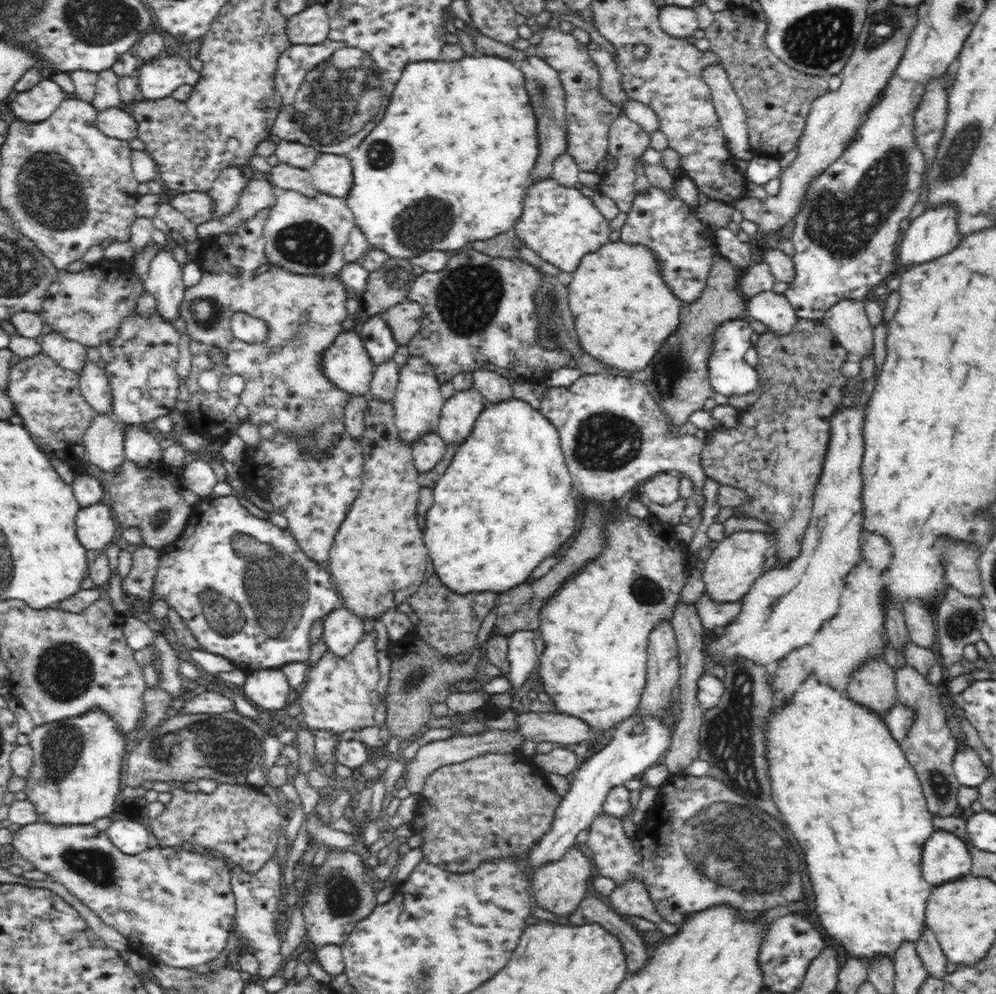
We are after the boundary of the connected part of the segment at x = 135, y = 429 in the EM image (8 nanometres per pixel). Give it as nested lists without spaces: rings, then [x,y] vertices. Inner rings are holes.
[[[128,425],[123,430],[125,460],[141,467],[148,467],[158,462],[163,455],[155,431],[146,430],[135,425]]]

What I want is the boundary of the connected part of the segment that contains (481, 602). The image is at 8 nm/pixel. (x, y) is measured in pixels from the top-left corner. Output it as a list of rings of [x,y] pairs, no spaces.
[[[434,573],[424,579],[420,588],[406,601],[420,619],[415,625],[415,634],[443,655],[459,657],[476,648],[476,634],[482,620],[497,605],[497,598],[498,594],[493,592],[454,594]]]

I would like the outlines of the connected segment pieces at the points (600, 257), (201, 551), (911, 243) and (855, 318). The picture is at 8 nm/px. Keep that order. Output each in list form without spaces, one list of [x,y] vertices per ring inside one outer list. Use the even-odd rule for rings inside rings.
[[[617,240],[604,244],[597,252],[584,256],[570,282],[570,310],[576,324],[580,346],[600,362],[612,368],[635,373],[644,370],[658,354],[668,336],[678,329],[683,303],[666,287],[660,277],[660,263],[652,250]]]
[[[234,494],[223,497],[208,496],[193,506],[193,511],[183,534],[173,543],[161,549],[157,573],[151,590],[151,600],[165,600],[169,608],[173,608],[181,616],[183,623],[190,629],[202,650],[227,658],[237,666],[238,670],[247,673],[264,669],[278,669],[290,663],[304,663],[304,660],[308,660],[310,656],[309,634],[313,624],[334,609],[344,606],[344,603],[340,601],[340,596],[328,569],[323,564],[312,560],[302,550],[288,529],[278,528],[268,519],[265,520],[252,515],[240,504]]]
[[[942,204],[938,208],[927,208],[920,216],[910,221],[907,230],[901,233],[898,244],[898,264],[904,267],[914,267],[940,259],[957,248],[962,240],[957,225],[957,210],[953,204]]]
[[[864,299],[839,300],[825,313],[824,323],[849,353],[866,356],[872,352],[872,327],[868,321]]]

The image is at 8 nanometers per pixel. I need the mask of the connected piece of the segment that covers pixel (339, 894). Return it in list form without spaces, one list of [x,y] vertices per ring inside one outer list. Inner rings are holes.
[[[330,849],[325,856],[324,863],[316,871],[314,871],[312,863],[308,866],[303,866],[301,862],[298,862],[295,869],[295,876],[296,880],[294,882],[297,896],[304,895],[301,906],[303,906],[302,914],[304,915],[305,929],[308,936],[310,936],[311,942],[317,947],[326,944],[343,945],[354,926],[356,926],[356,923],[366,918],[378,905],[376,893],[374,893],[374,889],[372,889],[372,882],[374,880],[373,874],[368,869],[366,862],[362,860],[362,857],[351,851],[344,852],[342,849]],[[312,873],[316,873],[315,885],[308,888],[304,884],[308,884]]]

